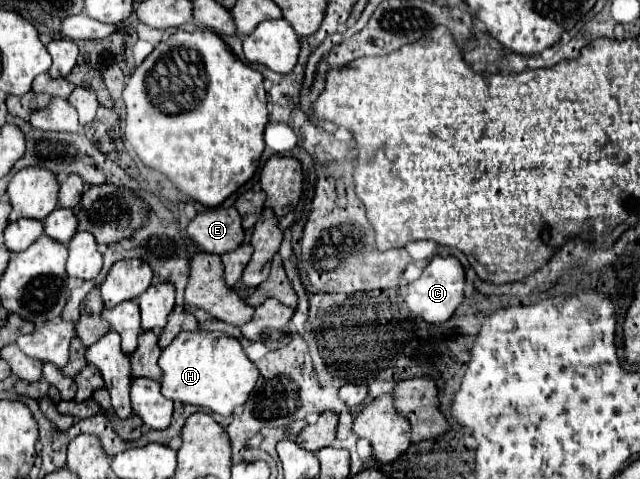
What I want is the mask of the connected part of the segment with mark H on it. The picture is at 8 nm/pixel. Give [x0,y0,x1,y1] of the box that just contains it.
[159,332,259,416]

